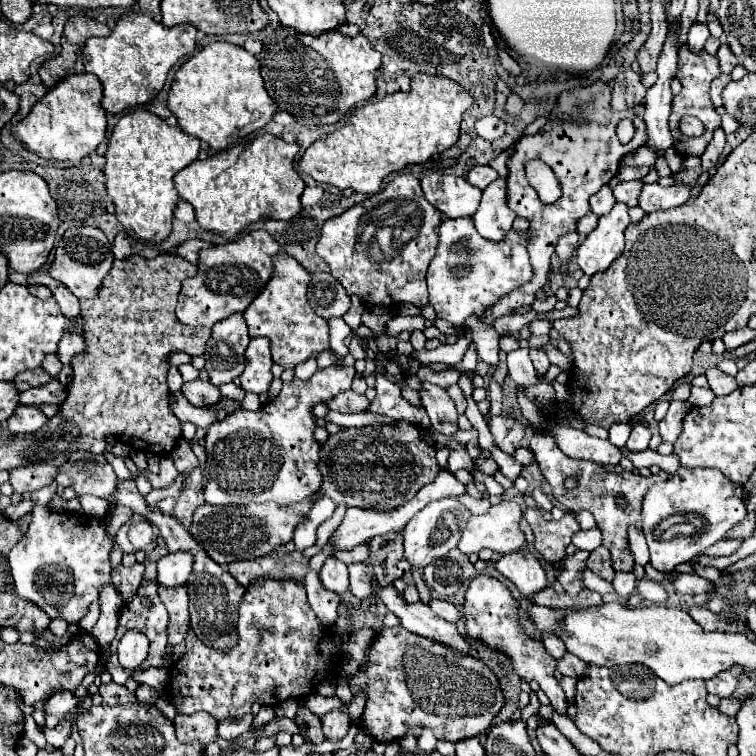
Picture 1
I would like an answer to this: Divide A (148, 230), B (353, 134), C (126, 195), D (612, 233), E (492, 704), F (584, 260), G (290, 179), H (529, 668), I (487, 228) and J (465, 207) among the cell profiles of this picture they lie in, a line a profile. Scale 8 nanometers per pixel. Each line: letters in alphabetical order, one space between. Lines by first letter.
A C
B
D F
E
G
H
I
J

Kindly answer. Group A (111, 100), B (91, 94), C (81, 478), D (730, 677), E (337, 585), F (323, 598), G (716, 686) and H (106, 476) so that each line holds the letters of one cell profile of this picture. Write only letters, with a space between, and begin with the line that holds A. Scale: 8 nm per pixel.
A
B
C H
D G
E
F

